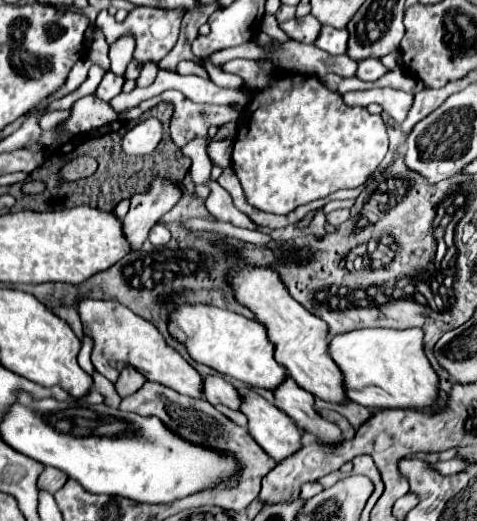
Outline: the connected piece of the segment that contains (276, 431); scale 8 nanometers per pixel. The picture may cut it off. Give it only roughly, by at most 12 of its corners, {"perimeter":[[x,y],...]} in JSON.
{"perimeter":[[240,389],[250,435],[276,463],[302,431],[274,403]]}

